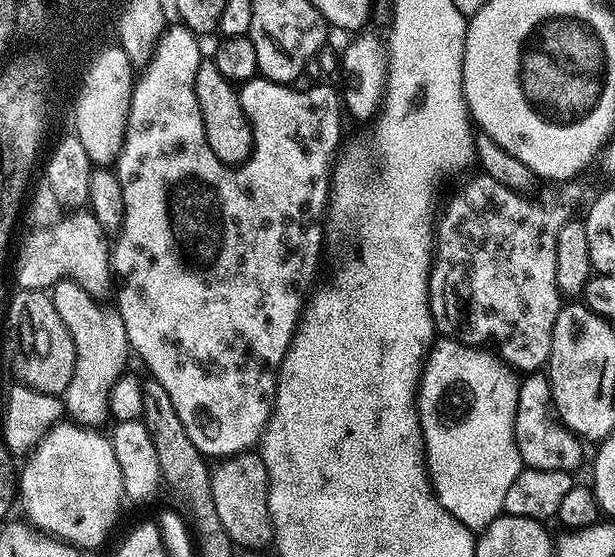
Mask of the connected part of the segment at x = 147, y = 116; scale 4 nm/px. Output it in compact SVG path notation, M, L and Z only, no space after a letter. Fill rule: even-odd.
M182 24L168 25L163 37L159 39L158 45L155 46L155 54L151 57L150 64L147 65L147 67L144 67L142 72L138 75L135 83L135 91L131 93L131 111L127 117L127 132L123 137L123 148L117 159L119 183L121 184L121 192L125 196L125 212L123 213L123 225L117 234L119 239L114 239L111 247L111 268L114 277L117 279L118 290L120 286L117 309L121 316L121 320L125 324L128 347L133 351L134 357L136 354L136 356L147 365L147 370L151 373L150 377L153 381L157 384L161 384L161 388L165 388L165 392L169 392L169 400L173 400L173 408L177 408L177 416L181 416L181 424L185 424L185 432L189 432L189 440L193 440L193 444L197 444L197 448L208 459L222 460L231 457L233 454L241 454L250 451L252 447L254 447L251 445L253 445L254 442L256 445L256 443L262 439L263 430L267 426L268 420L271 419L271 407L275 405L275 380L279 376L279 365L283 362L285 352L291 343L291 337L295 335L295 326L299 323L299 316L305 305L305 299L308 297L309 291L312 289L311 281L314 280L315 269L319 266L319 253L324 253L325 250L325 215L327 212L329 185L331 183L333 163L337 157L337 151L340 149L339 133L343 130L343 122L339 119L339 110L341 114L341 98L337 93L337 90L334 90L331 86L311 86L308 90L295 90L299 88L282 82L271 82L262 76L250 78L247 82L242 83L242 85L238 87L238 91L239 99L241 100L241 108L245 112L245 116L251 125L251 135L255 141L255 148L251 151L251 157L241 166L234 167L221 164L221 160L217 160L217 156L213 156L213 148L209 148L209 144L205 140L205 124L201 120L201 108L197 104L195 73L199 67L201 55L199 55L199 46L195 42L198 42L196 35L192 34L189 27Z

